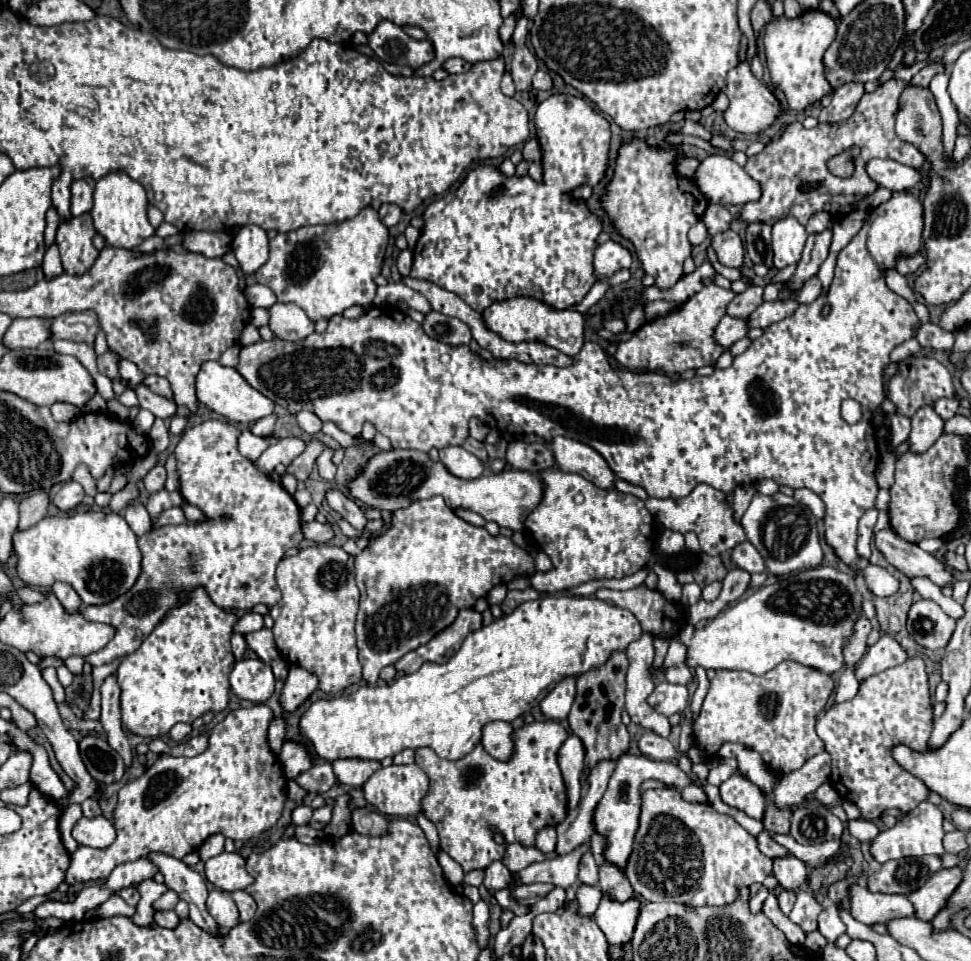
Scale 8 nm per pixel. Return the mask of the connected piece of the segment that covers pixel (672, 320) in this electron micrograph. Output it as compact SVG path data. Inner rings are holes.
M709 284L693 298L689 298L681 308L671 314L657 318L655 322L647 322L641 326L631 340L619 342L615 358L629 370L651 370L663 374L681 374L689 368L701 368L713 364L725 348L721 348L713 340L713 328L725 316L725 308L729 300L733 300L733 290L719 288L717 284Z

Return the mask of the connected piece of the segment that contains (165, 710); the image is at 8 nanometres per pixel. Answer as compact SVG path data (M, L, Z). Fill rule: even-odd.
M203 588L189 594L189 602L179 608L173 608L169 616L143 640L143 644L133 652L121 658L117 668L117 684L121 688L121 714L123 726L143 738L157 738L167 734L177 722L193 722L205 712L221 712L229 702L229 670L235 664L231 654L231 632L237 622L237 616L215 606Z

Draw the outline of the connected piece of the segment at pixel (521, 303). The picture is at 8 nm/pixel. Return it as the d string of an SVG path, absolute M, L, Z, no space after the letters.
M519 296L503 302L493 302L483 310L481 316L485 326L507 342L543 342L567 356L575 356L585 342L587 314L577 310L553 310L551 306L533 298Z

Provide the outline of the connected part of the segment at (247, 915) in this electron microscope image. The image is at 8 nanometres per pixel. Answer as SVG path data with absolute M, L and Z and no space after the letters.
M237 890L237 892L231 892L237 908L239 908L239 920L241 922L249 922L257 910L257 904L255 900L245 892L245 890Z

